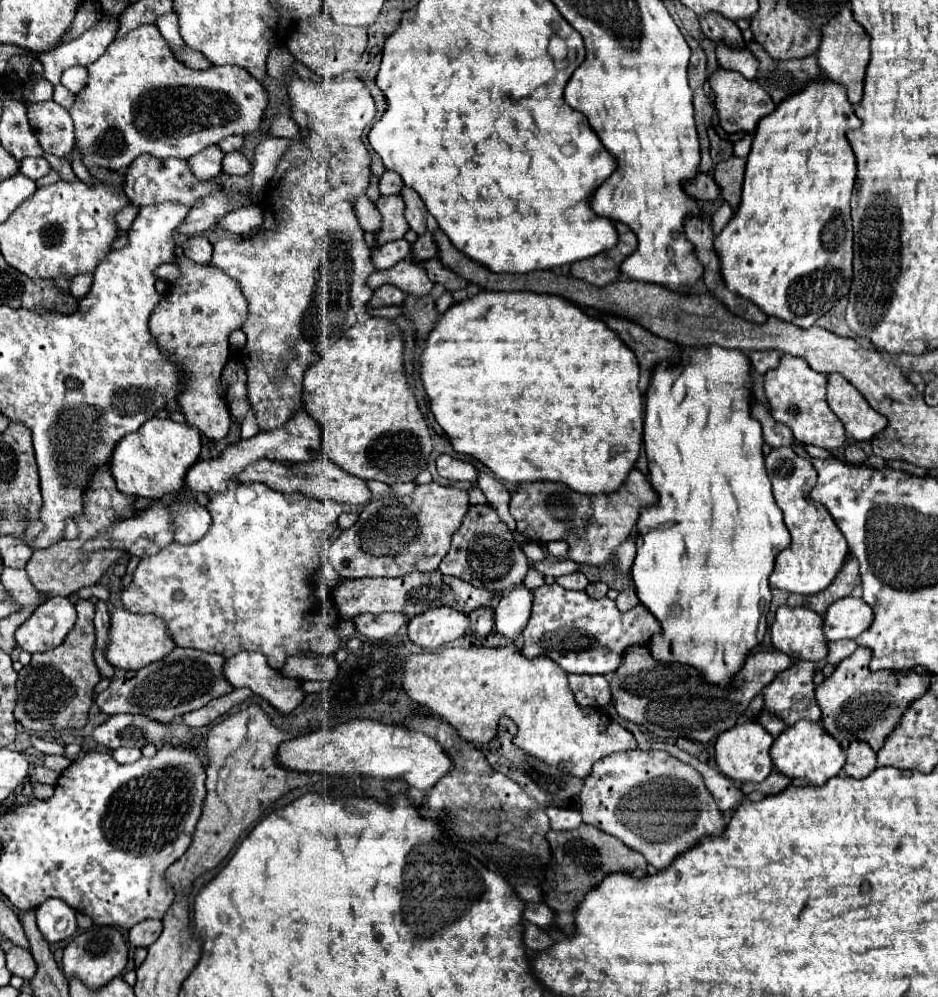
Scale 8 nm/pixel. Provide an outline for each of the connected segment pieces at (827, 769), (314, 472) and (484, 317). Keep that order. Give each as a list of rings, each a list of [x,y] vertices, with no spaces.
[[[800,720],[794,726],[788,726],[776,740],[770,750],[770,758],[774,768],[780,774],[786,774],[790,780],[802,780],[804,784],[822,786],[830,778],[834,778],[844,766],[844,752],[840,744],[822,728],[818,722]]]
[[[318,458],[314,462],[302,462],[302,464],[294,464],[292,468],[280,464],[280,462],[272,462],[272,460],[256,460],[252,464],[248,464],[236,478],[236,482],[240,484],[250,484],[250,482],[262,482],[274,490],[292,494],[292,492],[302,492],[310,498],[318,498],[318,500],[336,500],[340,504],[348,504],[348,506],[364,506],[370,500],[370,490],[366,486],[366,482],[362,478],[354,478],[352,474],[346,474],[342,468],[338,468],[336,464],[332,464],[328,458]]]
[[[480,292],[470,300],[454,304],[434,326],[428,336],[428,346],[420,358],[420,378],[430,396],[430,408],[436,422],[444,428],[458,454],[468,454],[478,458],[488,466],[496,478],[512,484],[522,482],[562,482],[580,494],[612,494],[622,484],[630,470],[634,470],[642,448],[642,426],[644,426],[644,404],[642,392],[638,388],[638,360],[634,352],[620,342],[618,334],[610,330],[602,320],[584,314],[580,306],[562,296],[536,294],[536,292]]]

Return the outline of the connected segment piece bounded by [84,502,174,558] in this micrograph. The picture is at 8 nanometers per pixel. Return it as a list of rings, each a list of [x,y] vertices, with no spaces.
[[[154,502],[148,510],[138,512],[134,518],[126,518],[126,522],[114,524],[112,528],[98,534],[98,538],[86,542],[84,550],[92,552],[92,550],[100,550],[100,548],[122,548],[124,552],[136,554],[142,558],[142,556],[150,556],[150,554],[160,552],[172,540],[174,540],[174,532],[172,532],[172,522],[170,522],[170,504]]]

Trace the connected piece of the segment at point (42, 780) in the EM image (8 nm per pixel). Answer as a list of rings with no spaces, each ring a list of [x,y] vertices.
[[[38,762],[38,764],[34,764],[34,768],[32,768],[32,776],[30,776],[30,784],[34,786],[34,784],[56,784],[56,780],[58,780],[58,774],[54,772],[54,770],[48,770],[42,762]]]

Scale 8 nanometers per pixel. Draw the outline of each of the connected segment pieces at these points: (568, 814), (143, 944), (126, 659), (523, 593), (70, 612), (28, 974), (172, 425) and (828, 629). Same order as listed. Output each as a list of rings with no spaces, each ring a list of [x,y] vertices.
[[[546,808],[552,830],[574,830],[582,824],[582,816],[578,810],[566,808]]]
[[[144,920],[142,924],[136,924],[128,932],[128,942],[136,948],[148,948],[154,940],[158,940],[162,932],[160,920]]]
[[[114,608],[110,614],[110,630],[108,630],[108,644],[104,650],[106,660],[116,670],[140,670],[152,662],[158,662],[166,654],[174,650],[174,640],[168,636],[166,624],[154,614],[134,614],[126,608]]]
[[[518,586],[512,592],[506,592],[494,612],[494,630],[510,640],[516,640],[530,618],[530,608],[532,608],[530,588]]]
[[[52,596],[16,630],[16,642],[30,654],[46,652],[64,640],[74,622],[74,604],[66,596]]]
[[[12,946],[6,952],[6,966],[14,976],[20,976],[24,980],[32,980],[32,976],[36,974],[36,962],[32,954],[28,954],[28,950],[18,946]]]
[[[152,418],[138,432],[128,434],[116,444],[110,460],[112,476],[122,494],[158,500],[162,494],[182,488],[186,472],[198,462],[200,448],[200,432],[194,426],[170,418]]]
[[[842,598],[834,602],[824,616],[824,634],[828,640],[856,638],[874,622],[872,608],[862,598]]]

